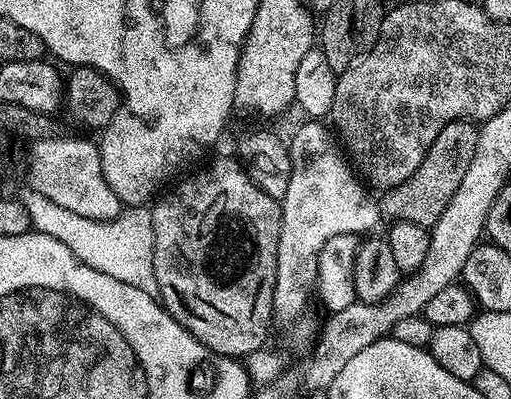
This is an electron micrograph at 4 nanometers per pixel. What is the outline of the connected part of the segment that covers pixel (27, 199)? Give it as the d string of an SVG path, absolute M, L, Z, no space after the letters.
M30 188L24 191L21 201L29 212L32 227L38 233L61 240L61 244L65 244L65 248L69 248L69 252L73 252L73 256L89 268L97 268L97 272L105 272L121 280L121 284L133 284L133 288L141 288L141 292L158 295L159 285L153 268L153 220L150 209L131 208L106 220L86 218L77 212L69 212L69 208L63 208L61 204L55 204L41 192Z

